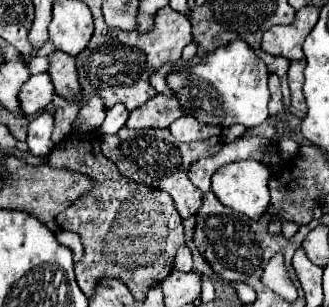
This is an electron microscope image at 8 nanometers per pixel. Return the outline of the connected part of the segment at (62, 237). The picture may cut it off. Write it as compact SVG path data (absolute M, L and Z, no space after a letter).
M57 228L57 230L55 230L55 236L57 236L57 240L59 240L61 244L65 244L65 246L69 246L69 248L73 250L75 262L79 262L79 258L83 258L83 244L81 244L81 236L79 236L79 234Z

